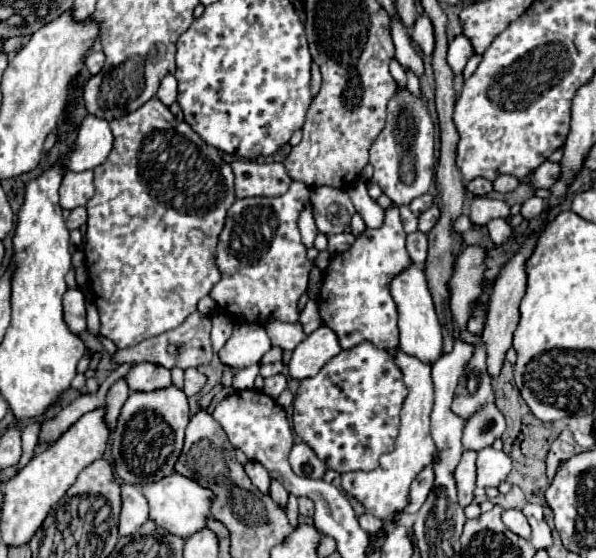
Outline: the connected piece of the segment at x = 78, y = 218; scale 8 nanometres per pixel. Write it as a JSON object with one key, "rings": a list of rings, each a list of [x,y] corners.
{"rings":[[[77,207],[77,209],[71,211],[71,215],[67,219],[67,227],[69,229],[79,229],[85,221],[87,221],[87,209],[85,207]]]}

